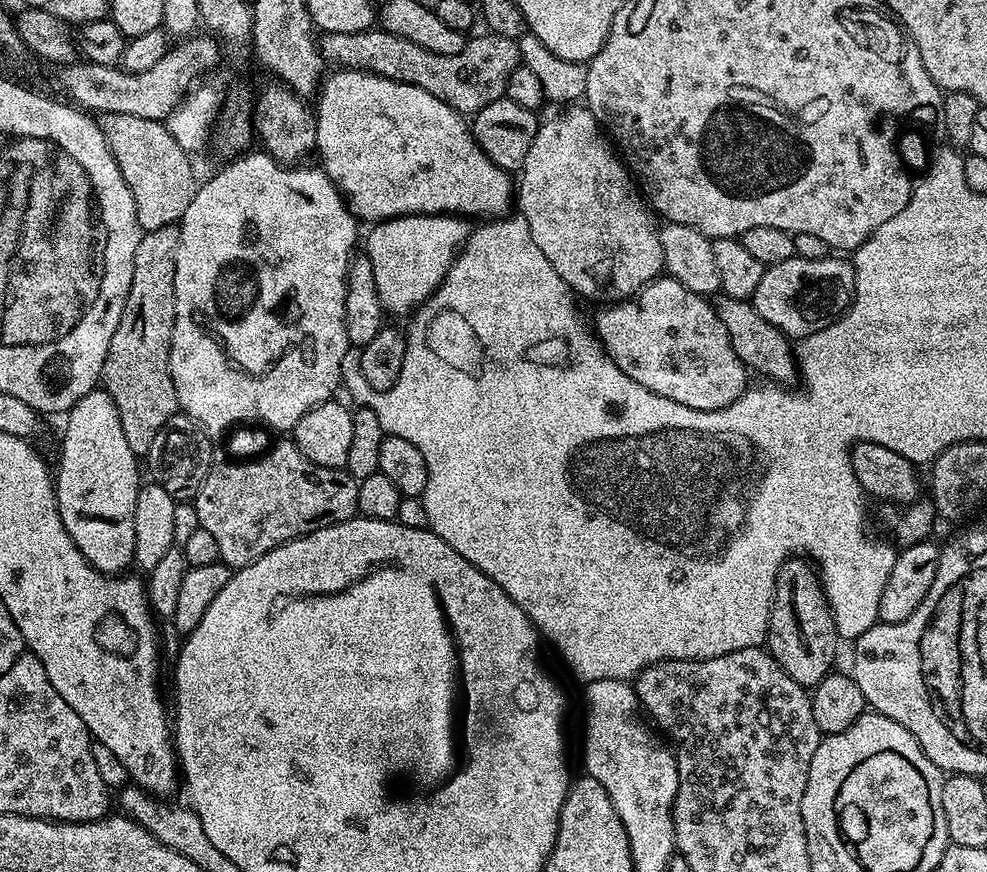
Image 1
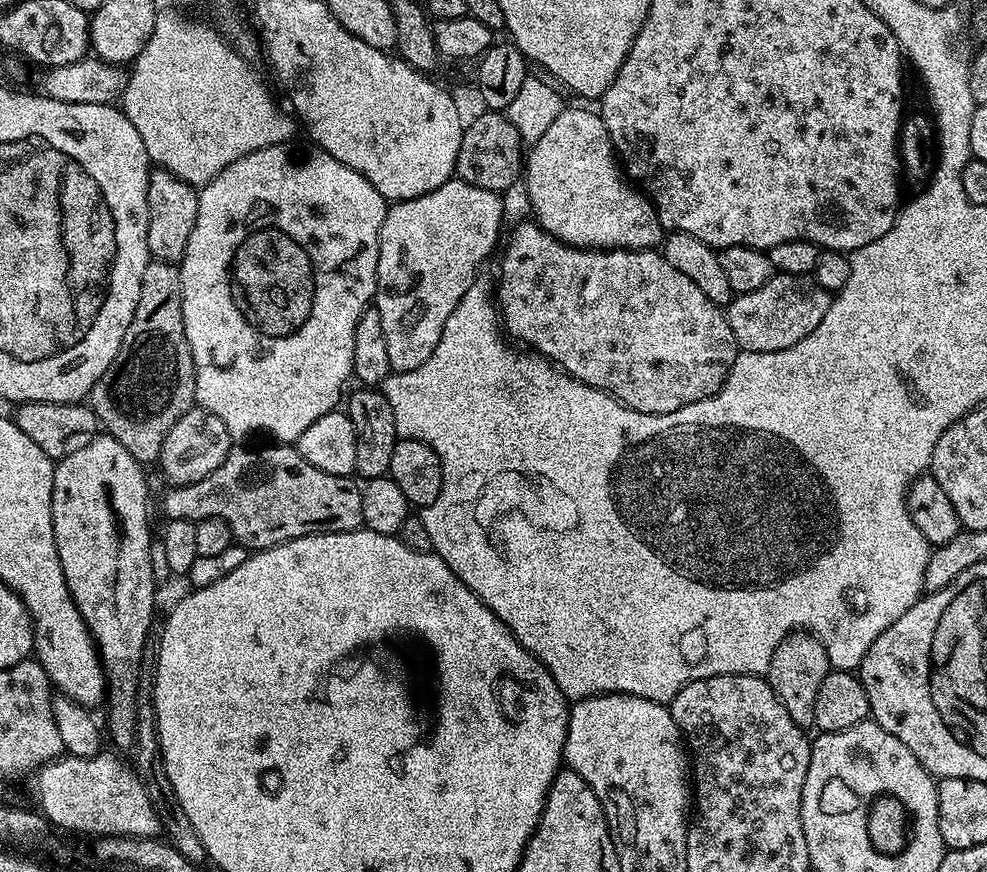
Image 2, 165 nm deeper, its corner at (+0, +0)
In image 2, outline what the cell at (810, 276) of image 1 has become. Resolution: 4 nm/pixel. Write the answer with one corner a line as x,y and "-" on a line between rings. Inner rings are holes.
776,272
758,290
733,295
726,305
728,325
734,334
737,345
745,352
773,352
786,350
826,318
826,310
832,305
832,296
811,276
795,276

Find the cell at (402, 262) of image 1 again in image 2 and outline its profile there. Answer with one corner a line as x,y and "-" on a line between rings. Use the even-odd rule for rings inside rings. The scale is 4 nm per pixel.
455,178
447,180
430,194
398,200
389,207
378,242
374,307
382,318
386,355
390,358
393,373
418,370
418,366
434,354
434,346
438,346
438,338
442,338
446,318
454,314
454,306
458,306
462,294
466,294
466,290
470,290
472,283
478,279
476,267
495,250
500,227
505,227
505,224
501,193
482,190
482,186
470,186
470,182

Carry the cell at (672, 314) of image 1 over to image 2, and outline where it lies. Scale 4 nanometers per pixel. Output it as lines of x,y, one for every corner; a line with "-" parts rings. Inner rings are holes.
520,222
508,236
508,245
504,248
504,257
500,260
500,285
494,288
494,299
498,305
498,319
503,331
513,341
527,346
537,356
545,356
562,372
568,373
586,386
610,393
613,398
628,408
638,410
642,414
670,414
682,406
690,406
699,400
712,396
724,384
728,371
734,366
734,358
738,345
728,325
725,309
719,304
710,302
686,274
681,274
675,266
670,266
659,251
646,248
576,248
572,244
563,244
535,222

